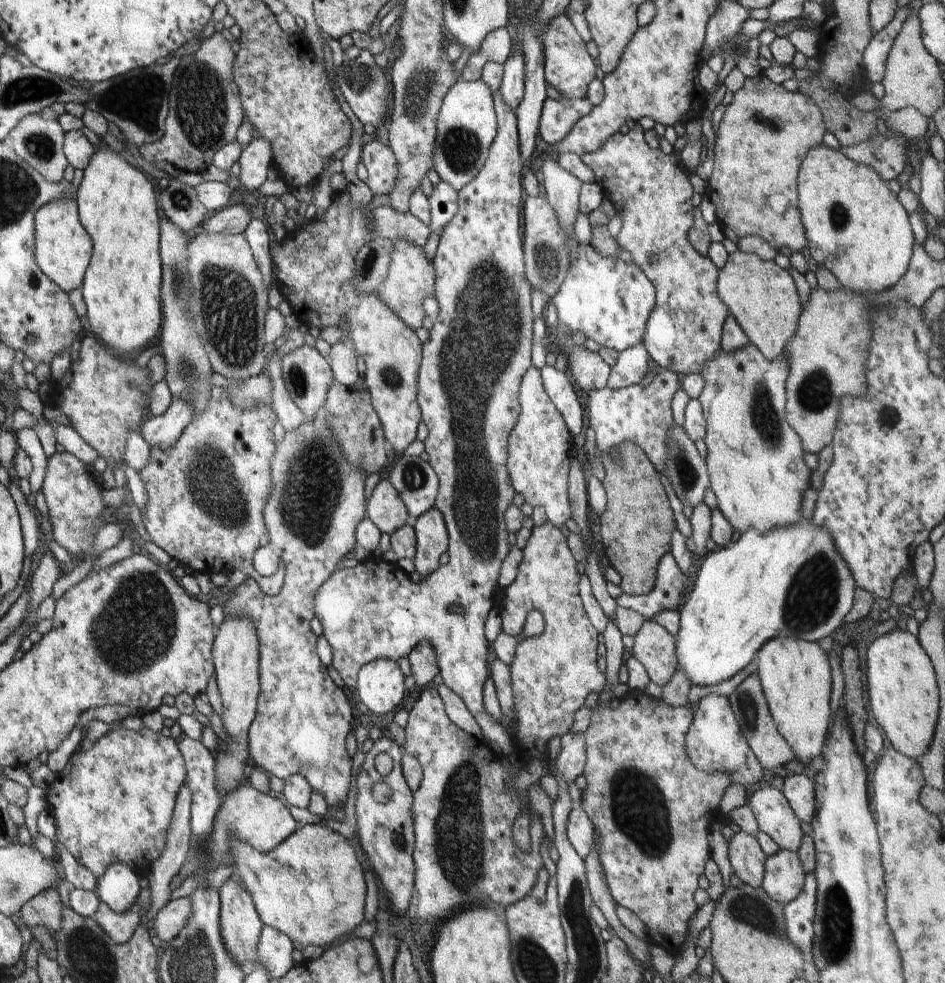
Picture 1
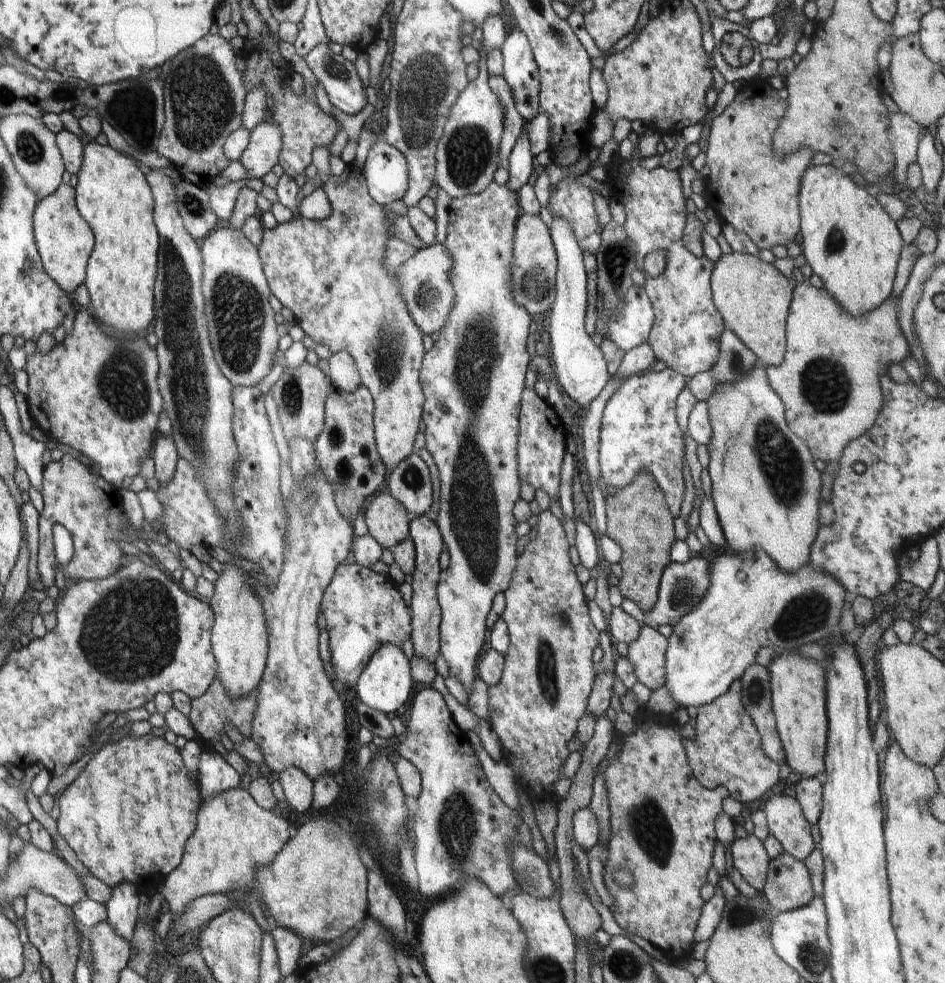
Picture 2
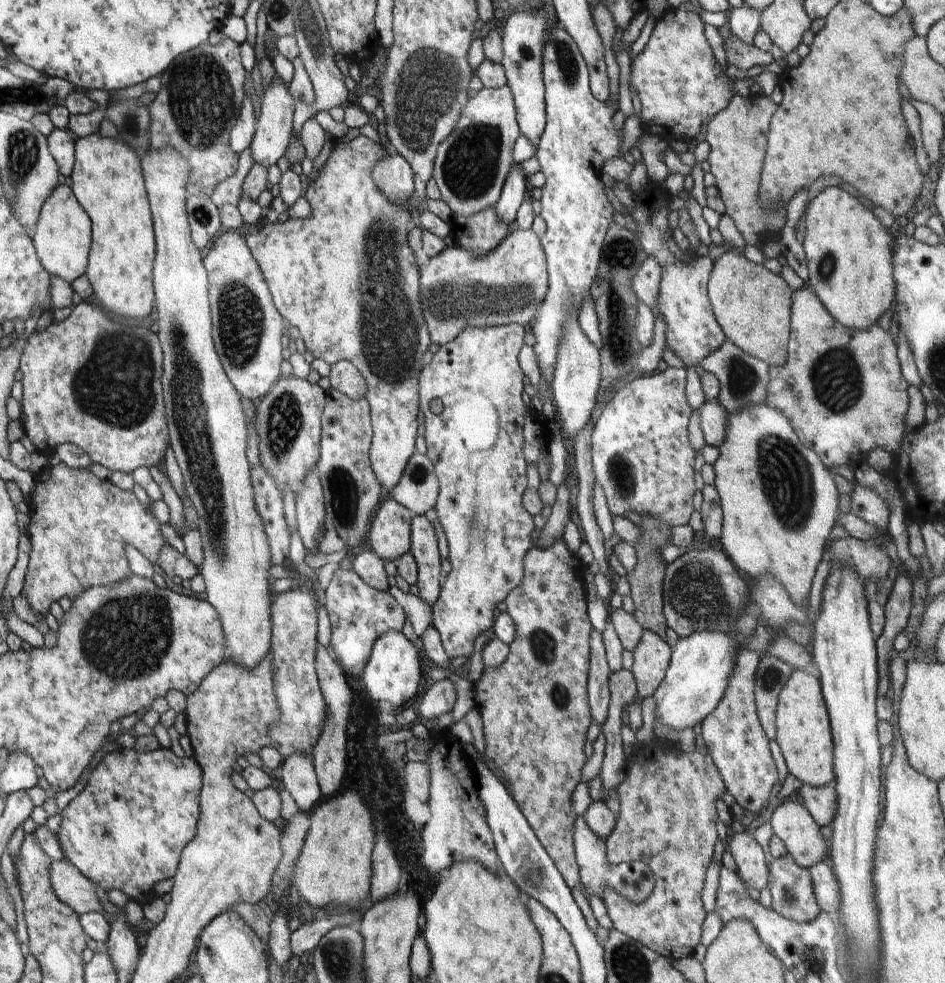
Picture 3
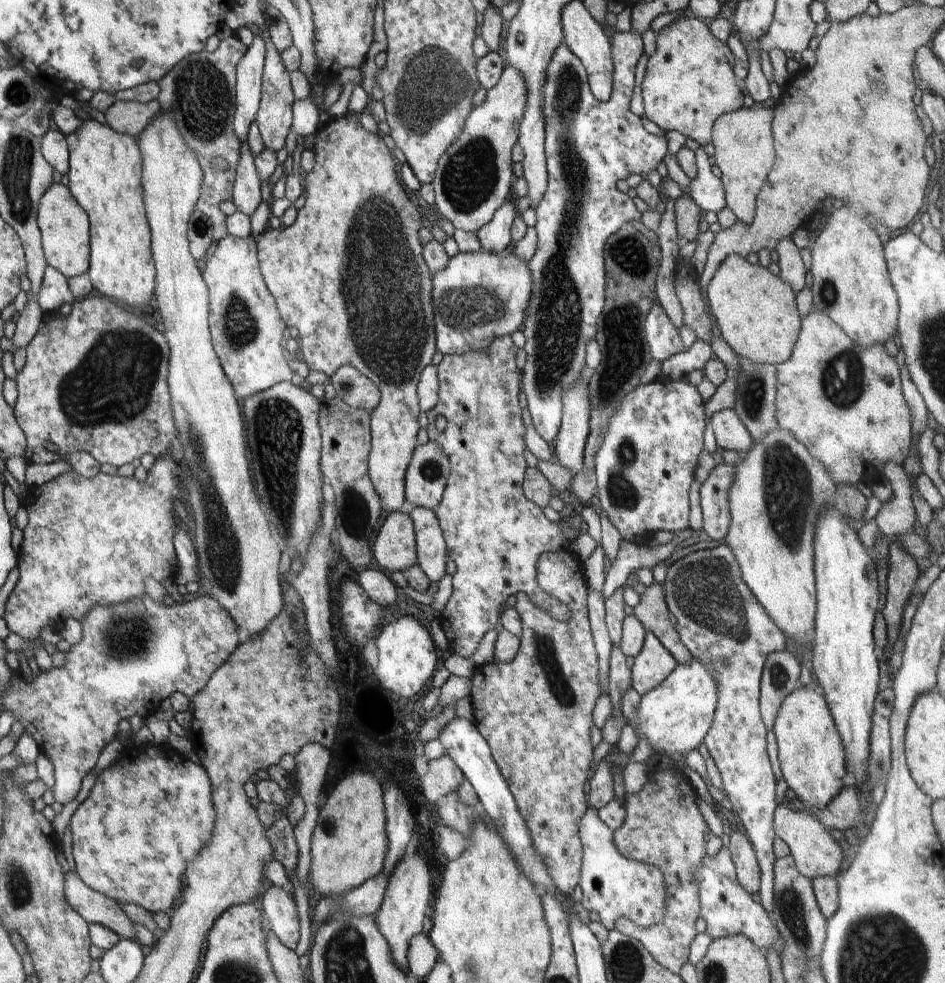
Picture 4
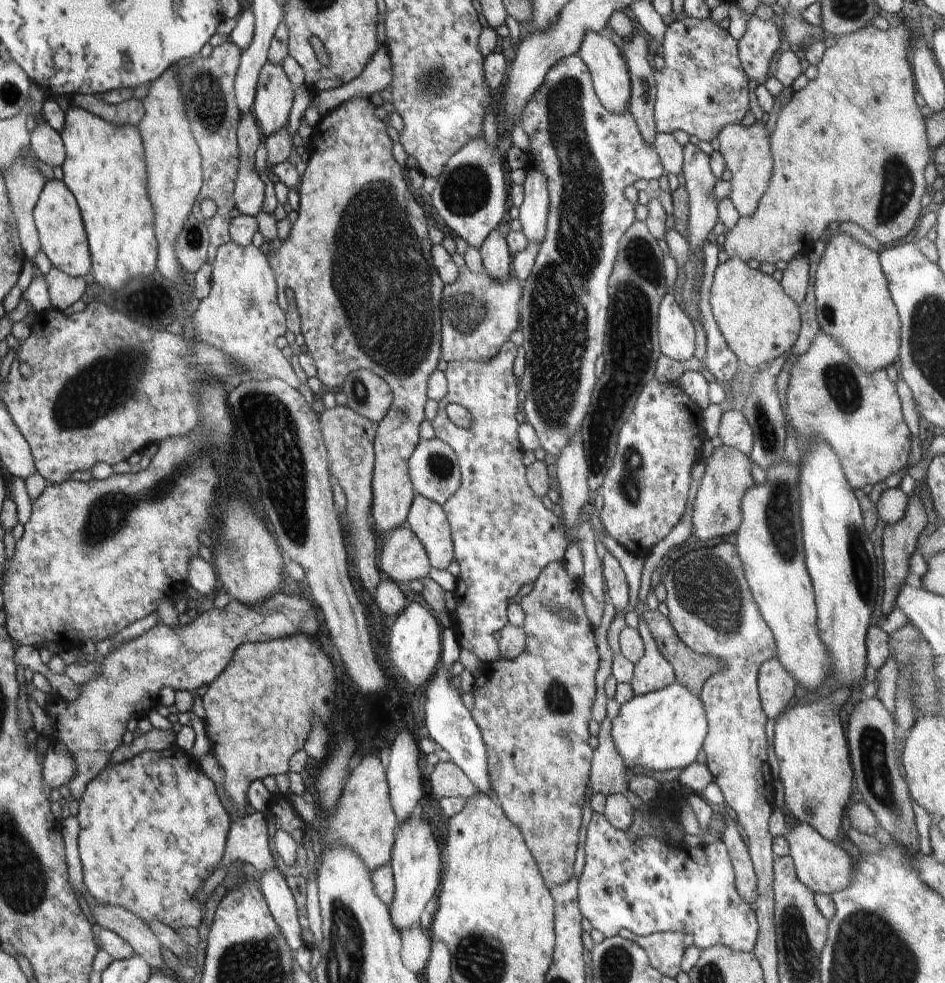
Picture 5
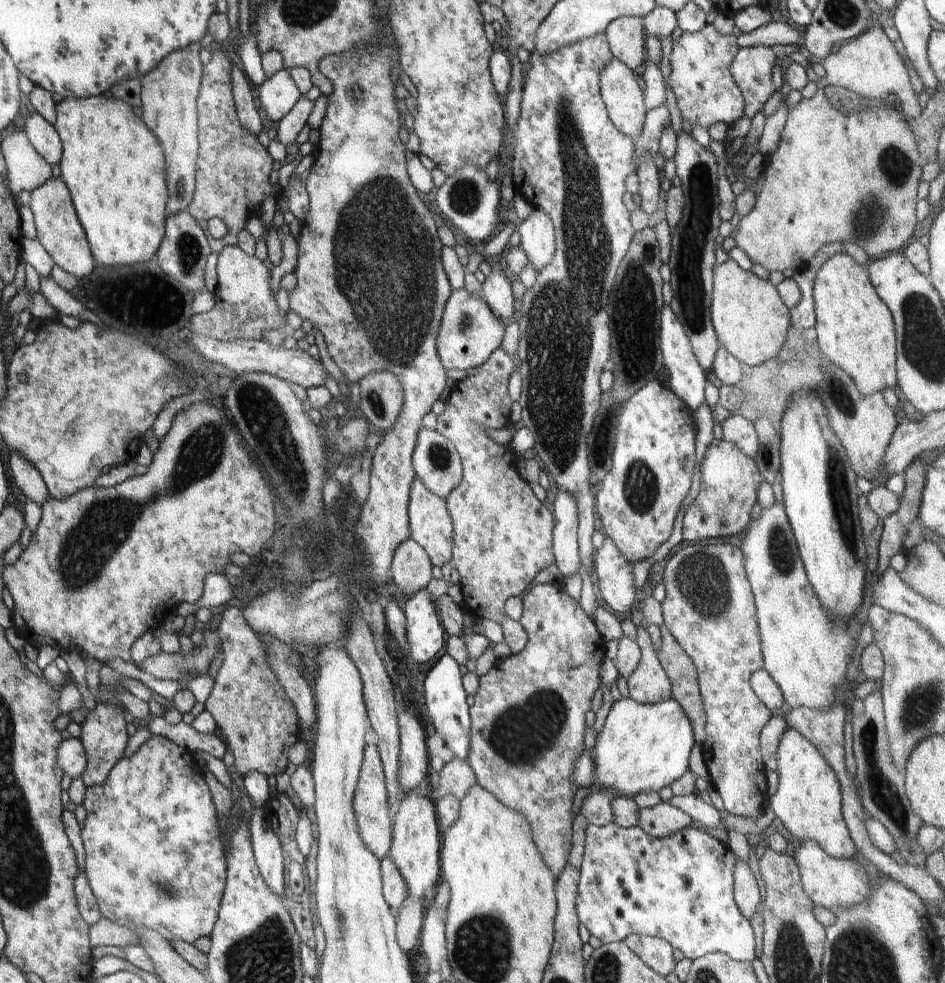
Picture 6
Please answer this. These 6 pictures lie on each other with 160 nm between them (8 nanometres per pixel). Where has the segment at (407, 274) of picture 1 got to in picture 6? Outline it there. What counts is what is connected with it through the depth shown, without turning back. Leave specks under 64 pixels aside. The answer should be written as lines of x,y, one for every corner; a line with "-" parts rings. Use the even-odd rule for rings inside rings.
465,288
459,291
453,291
445,304
436,339
437,353
445,371
467,371
468,369
476,369
482,366
496,349
500,349
505,328
506,325
493,315
491,309
483,301
482,296
471,295

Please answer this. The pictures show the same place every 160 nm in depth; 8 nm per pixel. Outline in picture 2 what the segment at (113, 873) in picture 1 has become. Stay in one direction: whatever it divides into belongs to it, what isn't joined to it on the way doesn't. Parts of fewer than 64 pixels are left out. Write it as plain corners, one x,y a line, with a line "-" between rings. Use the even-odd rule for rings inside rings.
122,882
114,886
110,900
104,904
107,922
116,934
124,936
124,940
132,941
132,934
138,923
140,904
140,893
132,882

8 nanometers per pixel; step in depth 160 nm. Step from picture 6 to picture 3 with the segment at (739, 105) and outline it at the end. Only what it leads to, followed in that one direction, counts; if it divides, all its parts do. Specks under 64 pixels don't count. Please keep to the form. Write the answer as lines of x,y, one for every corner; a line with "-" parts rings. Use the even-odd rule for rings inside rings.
680,7
670,8
656,22
644,50
632,61
630,90
636,90
642,103
643,133
654,134
666,142
674,138
692,142
694,138
698,138
702,124
710,123
710,120
718,112
725,110
730,100
736,96
735,82
728,78
726,72
716,62
704,34
704,26
697,13

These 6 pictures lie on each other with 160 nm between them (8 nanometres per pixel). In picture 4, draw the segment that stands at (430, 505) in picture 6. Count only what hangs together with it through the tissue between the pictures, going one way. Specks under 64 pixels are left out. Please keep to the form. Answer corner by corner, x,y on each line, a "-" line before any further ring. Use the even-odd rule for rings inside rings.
424,507
407,508
417,542
417,564
431,582
439,582
446,574
447,548
435,511

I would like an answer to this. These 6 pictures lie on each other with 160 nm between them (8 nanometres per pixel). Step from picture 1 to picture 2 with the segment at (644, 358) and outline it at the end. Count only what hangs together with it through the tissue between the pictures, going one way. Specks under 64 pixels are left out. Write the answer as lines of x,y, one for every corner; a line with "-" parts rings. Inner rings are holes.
613,375
608,380
608,384
604,386
604,390
588,406
588,412
586,412
586,418
584,418
584,423
582,424
582,446
584,447
584,464
586,465
586,470
588,470
590,486
603,487
599,465
599,438
602,416
608,400
626,380
628,380
626,376
624,378
616,378

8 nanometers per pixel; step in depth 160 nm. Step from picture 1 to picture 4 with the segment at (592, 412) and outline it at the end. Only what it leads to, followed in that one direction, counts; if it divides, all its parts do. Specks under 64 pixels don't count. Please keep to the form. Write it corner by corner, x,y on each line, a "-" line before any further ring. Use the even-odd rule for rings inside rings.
687,377
680,380
672,380
668,378
659,378
651,383
638,385
628,396
621,400
618,412
609,420
608,434
605,436
605,441
602,443
600,450
595,458
595,475
596,475
596,490
600,500
600,508
602,513
605,513
610,519
610,522
616,527
622,539
633,543
647,543
650,537
655,532
660,530
669,530
670,532
678,532
689,527
689,512
690,505
688,499
688,491
690,484
694,479
694,471
696,470
698,456
703,450
703,432
705,429
705,402
702,401
696,387
688,382

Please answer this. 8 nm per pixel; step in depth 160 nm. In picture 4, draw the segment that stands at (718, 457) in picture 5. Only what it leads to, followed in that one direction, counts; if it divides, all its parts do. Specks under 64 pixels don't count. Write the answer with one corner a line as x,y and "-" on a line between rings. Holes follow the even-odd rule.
730,463
716,465
699,490
703,514
702,529
716,542
725,538
730,528
729,488
733,481
734,468
735,465

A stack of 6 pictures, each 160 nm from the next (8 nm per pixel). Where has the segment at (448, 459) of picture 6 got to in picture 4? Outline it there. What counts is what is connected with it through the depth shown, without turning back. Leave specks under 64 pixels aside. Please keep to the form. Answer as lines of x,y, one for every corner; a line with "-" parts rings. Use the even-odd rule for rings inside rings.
437,442
418,445
405,472
407,508
419,506
434,511
452,472
448,456

